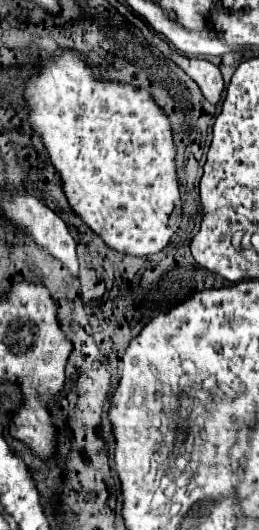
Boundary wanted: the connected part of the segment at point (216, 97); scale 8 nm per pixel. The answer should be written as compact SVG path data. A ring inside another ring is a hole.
M170 53L168 55L180 69L184 69L186 75L190 75L198 87L202 89L202 95L210 101L210 103L218 103L224 91L224 81L222 81L222 73L216 65L212 65L206 59L194 59L194 57L184 57L180 53Z

